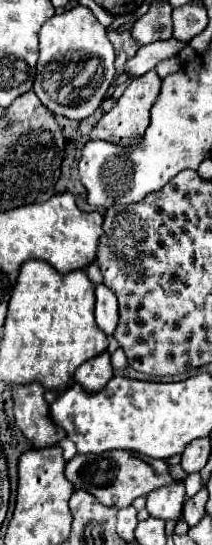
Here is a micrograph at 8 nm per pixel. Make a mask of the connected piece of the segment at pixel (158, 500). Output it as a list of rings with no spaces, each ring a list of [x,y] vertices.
[[[175,479],[167,487],[157,487],[147,495],[147,511],[151,517],[157,519],[177,519],[183,511],[183,497],[185,497],[185,485],[181,479]]]

